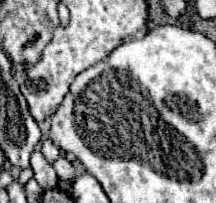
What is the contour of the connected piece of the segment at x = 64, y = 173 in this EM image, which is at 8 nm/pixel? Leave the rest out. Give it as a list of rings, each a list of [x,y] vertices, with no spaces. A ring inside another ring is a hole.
[[[59,157],[59,159],[55,159],[55,163],[53,163],[53,167],[55,167],[55,171],[57,171],[57,175],[59,175],[59,179],[63,179],[63,177],[67,177],[67,181],[73,181],[73,165],[65,159],[65,157]]]

